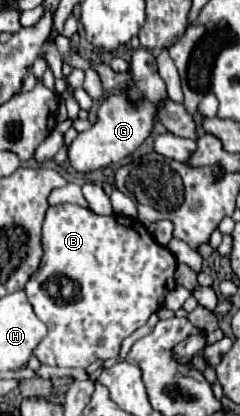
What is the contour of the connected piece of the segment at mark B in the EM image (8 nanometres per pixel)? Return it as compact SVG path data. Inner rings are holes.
M54 205L48 209L42 227L44 257L38 271L26 283L26 295L34 313L46 323L48 335L34 349L34 355L44 365L58 367L88 367L98 359L116 359L120 343L156 313L166 299L166 293L176 287L176 259L158 245L146 225L126 215L98 215L80 205Z

